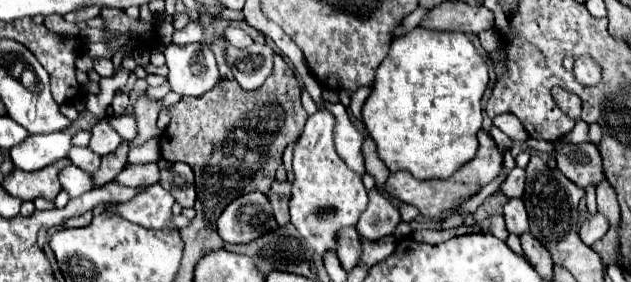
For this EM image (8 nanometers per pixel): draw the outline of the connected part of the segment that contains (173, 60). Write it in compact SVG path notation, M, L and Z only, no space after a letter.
M170 44L164 50L168 66L168 82L182 96L200 96L210 90L218 78L218 64L212 50L204 44Z

